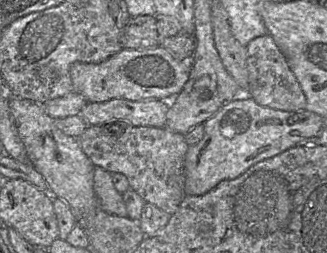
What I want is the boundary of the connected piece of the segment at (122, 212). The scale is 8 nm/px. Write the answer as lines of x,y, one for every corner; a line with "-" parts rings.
95,167
93,188
98,199
99,209
108,214
119,217
127,217
127,210
122,194
115,189
111,173
100,167

